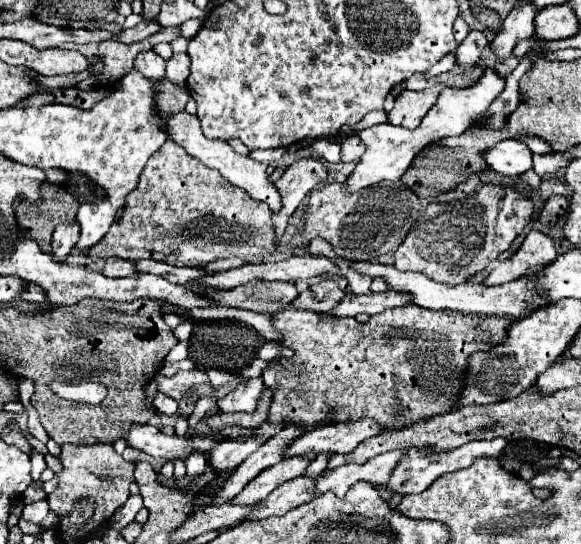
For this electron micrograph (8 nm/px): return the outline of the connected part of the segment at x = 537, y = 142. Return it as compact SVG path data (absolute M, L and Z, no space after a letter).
M521 136L516 137L516 139L522 141L522 143L526 143L532 153L538 153L538 155L550 155L550 153L554 153L552 147L540 137Z

